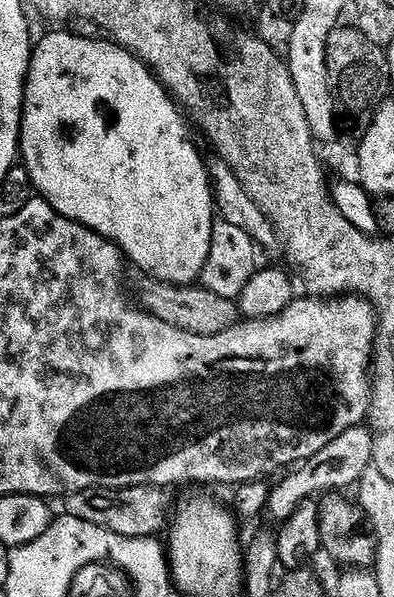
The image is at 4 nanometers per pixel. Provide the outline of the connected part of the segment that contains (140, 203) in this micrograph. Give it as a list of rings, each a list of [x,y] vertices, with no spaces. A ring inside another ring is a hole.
[[[48,31],[42,43],[34,46],[32,62],[28,68],[28,79],[24,87],[24,120],[20,122],[20,147],[22,165],[28,168],[28,177],[36,184],[41,198],[49,201],[66,219],[78,222],[79,225],[93,229],[108,241],[119,247],[121,254],[128,257],[149,278],[165,281],[171,285],[191,285],[199,278],[206,259],[210,255],[212,227],[217,220],[217,204],[214,200],[214,185],[210,180],[210,169],[204,166],[196,145],[192,142],[192,133],[184,122],[185,114],[181,106],[170,96],[156,80],[155,73],[138,58],[127,53],[121,45],[108,39],[84,39],[61,31]]]

